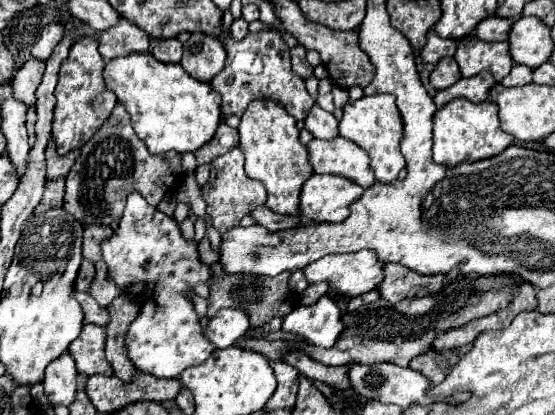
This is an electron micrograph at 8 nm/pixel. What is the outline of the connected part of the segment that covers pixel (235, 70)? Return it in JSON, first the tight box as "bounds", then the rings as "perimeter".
{"bounds":[210,30,314,120],"perimeter":[[[264,30],[264,32],[258,32],[258,34],[248,34],[240,42],[232,40],[230,34],[228,34],[228,38],[224,42],[224,48],[228,52],[226,68],[210,80],[212,88],[222,94],[222,114],[224,116],[230,116],[230,114],[242,116],[244,110],[248,108],[248,104],[256,98],[268,98],[268,100],[280,102],[296,120],[304,120],[308,116],[310,108],[314,106],[314,98],[308,94],[308,90],[304,86],[304,80],[300,80],[300,76],[296,76],[292,72],[292,68],[290,68],[290,50],[288,50],[286,42],[282,40],[282,36],[276,30]]]}

